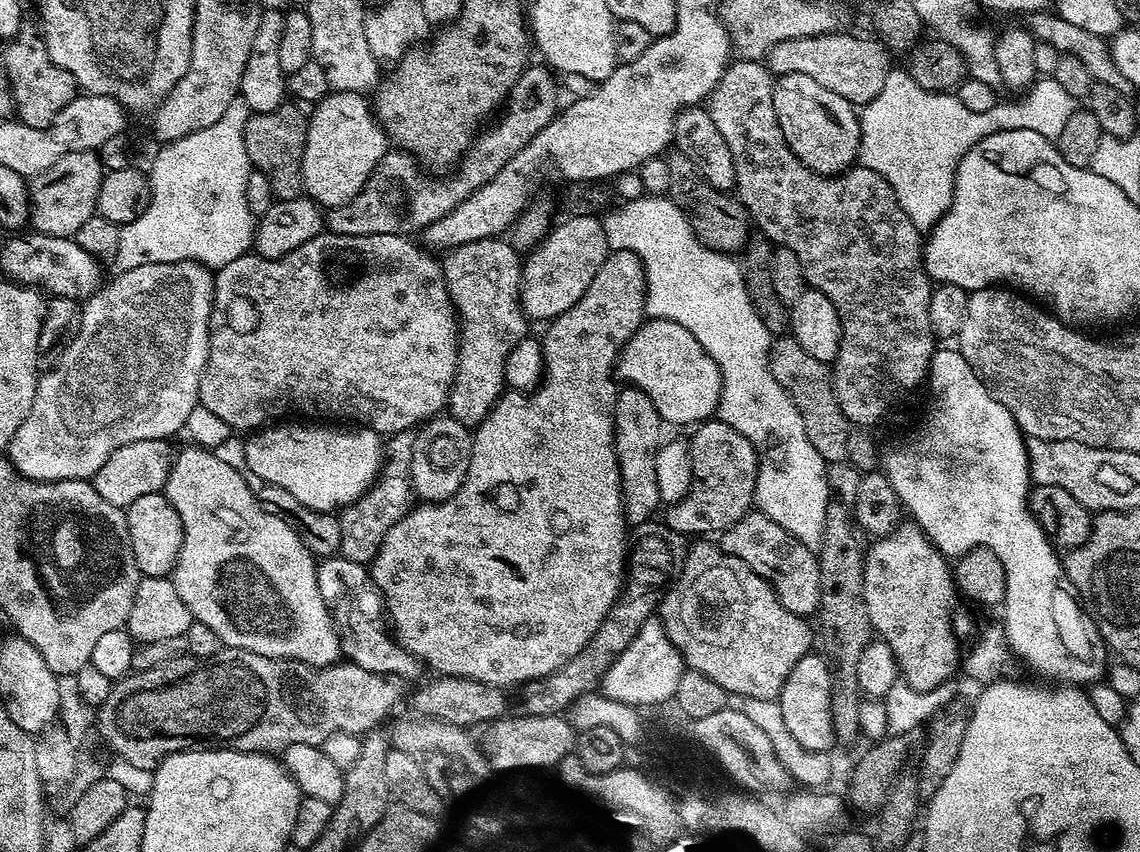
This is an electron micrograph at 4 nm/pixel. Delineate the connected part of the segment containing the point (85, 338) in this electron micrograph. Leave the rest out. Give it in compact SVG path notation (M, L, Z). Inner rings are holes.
M192 260L182 262L162 262L161 264L151 264L150 266L134 266L123 269L112 281L105 283L89 300L83 301L80 309L80 328L74 336L63 345L64 353L60 356L60 361L41 375L36 382L36 393L34 394L34 406L30 406L30 414L18 426L18 434L8 444L6 453L7 459L18 469L20 475L28 480L40 480L44 484L53 484L55 480L86 480L91 481L96 472L114 454L114 450L122 450L122 446L130 446L130 442L142 442L143 440L168 440L175 432L184 432L186 418L190 410L194 410L200 402L200 379L204 373L204 367L208 361L208 353L204 351L208 347L208 327L212 317L212 289L214 287L214 276L209 269L200 263ZM191 348L200 348L192 357L183 356L180 351L188 352ZM88 351L101 352L104 357L99 360L92 356L88 360Z

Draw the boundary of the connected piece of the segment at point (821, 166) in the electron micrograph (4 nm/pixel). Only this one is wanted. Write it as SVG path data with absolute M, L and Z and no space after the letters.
M786 73L773 83L772 101L774 114L778 114L782 138L786 138L786 146L790 146L792 153L810 170L814 170L820 176L838 176L857 163L860 155L860 117L857 109L846 98L834 94L805 74Z

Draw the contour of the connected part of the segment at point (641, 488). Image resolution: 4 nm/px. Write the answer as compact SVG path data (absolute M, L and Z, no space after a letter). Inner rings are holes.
M624 386L616 393L616 409L612 415L616 423L616 461L620 467L620 491L622 509L627 523L639 526L662 501L658 494L658 470L656 469L656 450L661 443L662 421L654 402L642 390Z

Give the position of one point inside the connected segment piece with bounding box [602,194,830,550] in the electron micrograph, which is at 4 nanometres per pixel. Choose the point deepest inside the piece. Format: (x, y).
(703, 289)

